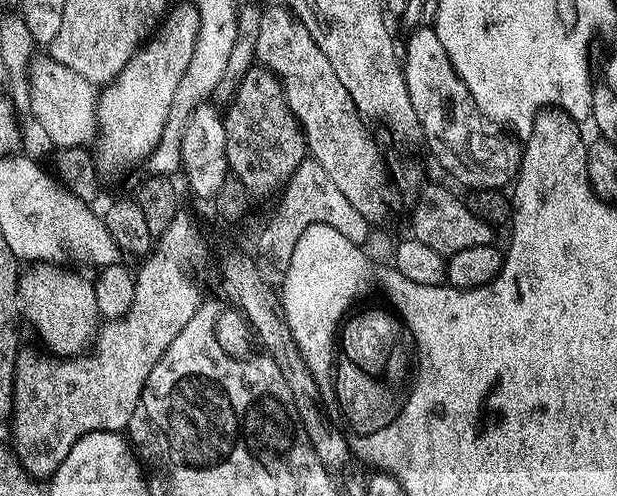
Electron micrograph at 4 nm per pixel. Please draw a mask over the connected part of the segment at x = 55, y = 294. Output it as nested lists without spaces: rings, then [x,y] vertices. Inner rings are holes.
[[[24,271],[19,277],[19,306],[26,321],[28,318],[59,358],[84,355],[101,324],[94,283],[67,272]]]

